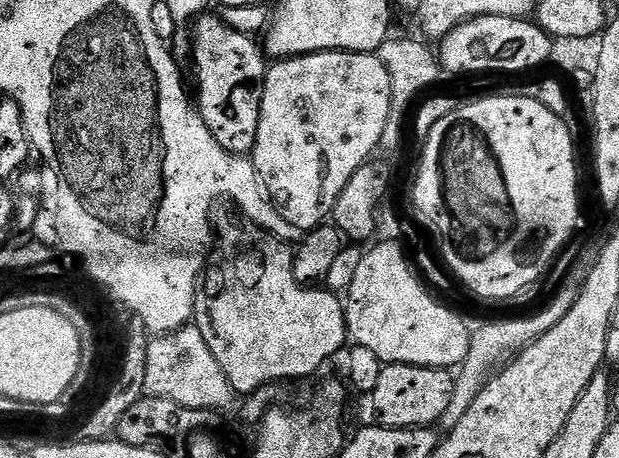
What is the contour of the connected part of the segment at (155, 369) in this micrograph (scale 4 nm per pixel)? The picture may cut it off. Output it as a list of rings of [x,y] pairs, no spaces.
[[[194,326],[156,335],[148,343],[143,391],[153,398],[165,398],[169,402],[177,402],[186,408],[202,408],[204,410],[223,410],[219,408],[227,408],[234,400],[237,400],[237,394],[229,386],[221,366],[217,366],[217,358],[213,358],[213,350],[209,350],[205,338],[201,338],[201,330]]]

